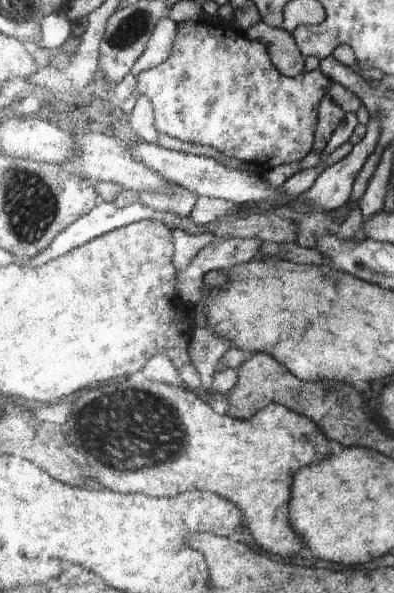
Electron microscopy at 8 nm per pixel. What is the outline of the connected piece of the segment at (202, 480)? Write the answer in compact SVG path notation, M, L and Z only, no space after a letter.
M135 374L127 380L83 390L79 400L71 404L69 422L73 422L73 431L67 434L67 444L85 448L89 468L97 470L101 476L107 476L99 478L105 488L115 492L139 492L147 496L179 496L189 490L215 492L217 496L239 504L239 508L247 512L247 526L257 544L267 552L295 556L305 548L305 540L295 534L289 522L291 478L299 470L319 464L331 454L327 438L308 416L273 403L249 420L235 420L231 416L213 412L209 402L205 404L190 390L153 382L143 378L143 374Z

